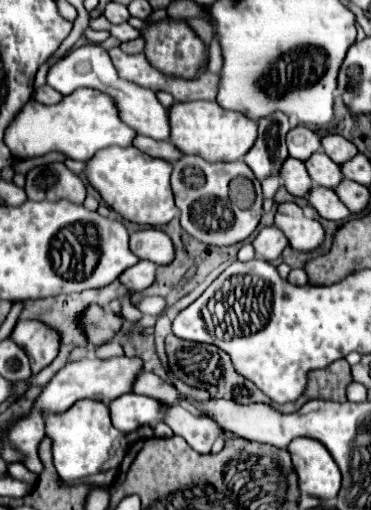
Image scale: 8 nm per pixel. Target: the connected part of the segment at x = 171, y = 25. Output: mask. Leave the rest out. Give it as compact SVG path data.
M130 17L128 20L130 25L138 30L142 30L142 36L146 38L146 56L152 64L156 64L156 68L160 72L172 74L172 76L184 76L184 78L194 78L196 72L202 68L200 64L206 64L206 46L204 42L194 36L194 32L188 28L188 24L184 20L176 22L172 18L164 18L158 24L146 24L144 20Z

